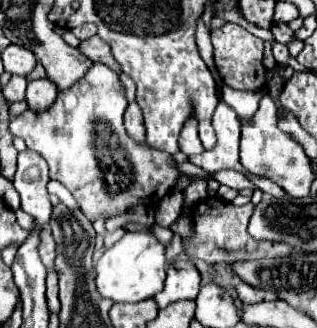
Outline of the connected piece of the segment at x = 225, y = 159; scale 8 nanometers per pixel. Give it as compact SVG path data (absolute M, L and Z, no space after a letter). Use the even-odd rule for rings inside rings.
M219 101L213 113L213 129L217 135L217 143L209 153L191 155L189 163L205 169L205 171L221 171L235 169L247 173L239 161L239 141L241 141L241 121L235 111Z

